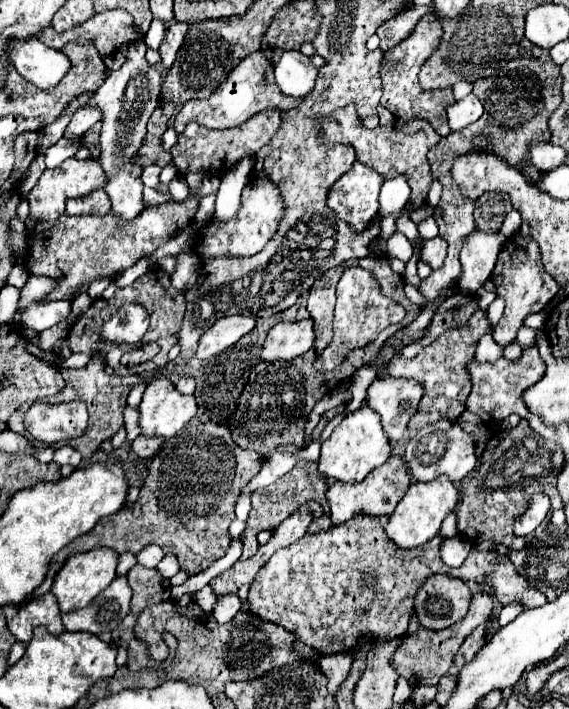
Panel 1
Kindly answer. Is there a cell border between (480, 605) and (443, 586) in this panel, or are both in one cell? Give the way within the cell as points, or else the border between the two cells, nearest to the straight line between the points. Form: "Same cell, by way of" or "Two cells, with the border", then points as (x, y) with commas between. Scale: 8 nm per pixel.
Two cells, with the border (421, 628), (439, 631), (461, 621), (468, 612), (473, 595)

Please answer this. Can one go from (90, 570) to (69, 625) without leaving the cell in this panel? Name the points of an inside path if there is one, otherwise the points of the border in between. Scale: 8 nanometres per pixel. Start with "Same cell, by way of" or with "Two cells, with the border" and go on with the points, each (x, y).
Two cells, with the border (61, 614), (87, 607), (94, 600), (94, 597), (97, 597), (106, 589), (117, 576)

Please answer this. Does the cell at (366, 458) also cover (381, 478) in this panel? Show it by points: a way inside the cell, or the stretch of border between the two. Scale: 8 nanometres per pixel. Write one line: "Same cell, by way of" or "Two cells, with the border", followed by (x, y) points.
Two cells, with the border (337, 480), (348, 483), (363, 481), (375, 468), (386, 464), (386, 461), (389, 460), (392, 454)

